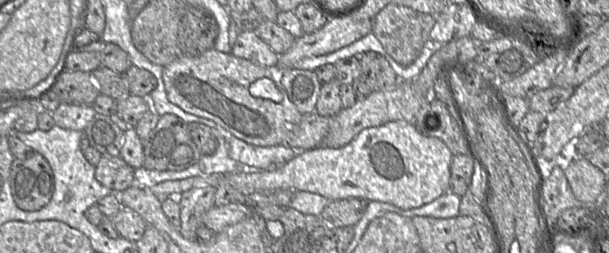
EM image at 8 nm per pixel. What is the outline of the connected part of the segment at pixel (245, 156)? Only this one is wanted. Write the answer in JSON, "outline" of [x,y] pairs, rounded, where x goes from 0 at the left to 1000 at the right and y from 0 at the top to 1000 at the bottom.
{"outline":[[[374,526],[369,542],[376,617],[406,672],[437,672],[475,640],[488,597],[470,569],[422,577],[409,569]]]}

